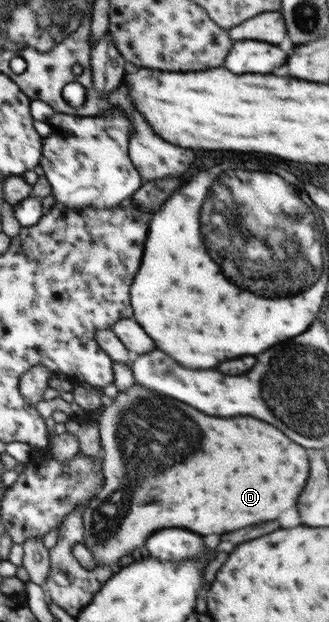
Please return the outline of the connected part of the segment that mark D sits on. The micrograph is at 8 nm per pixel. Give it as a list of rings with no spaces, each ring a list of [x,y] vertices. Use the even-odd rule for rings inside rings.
[[[137,382],[127,391],[119,391],[108,402],[98,424],[104,450],[105,482],[83,514],[83,544],[87,545],[99,565],[118,570],[119,559],[133,554],[135,547],[145,545],[151,532],[159,528],[175,526],[197,534],[223,534],[257,522],[275,520],[281,512],[295,506],[307,482],[307,450],[263,420],[251,416],[207,416],[181,400],[151,392]],[[159,484],[169,498],[159,494],[159,502],[155,502],[155,490]]]

